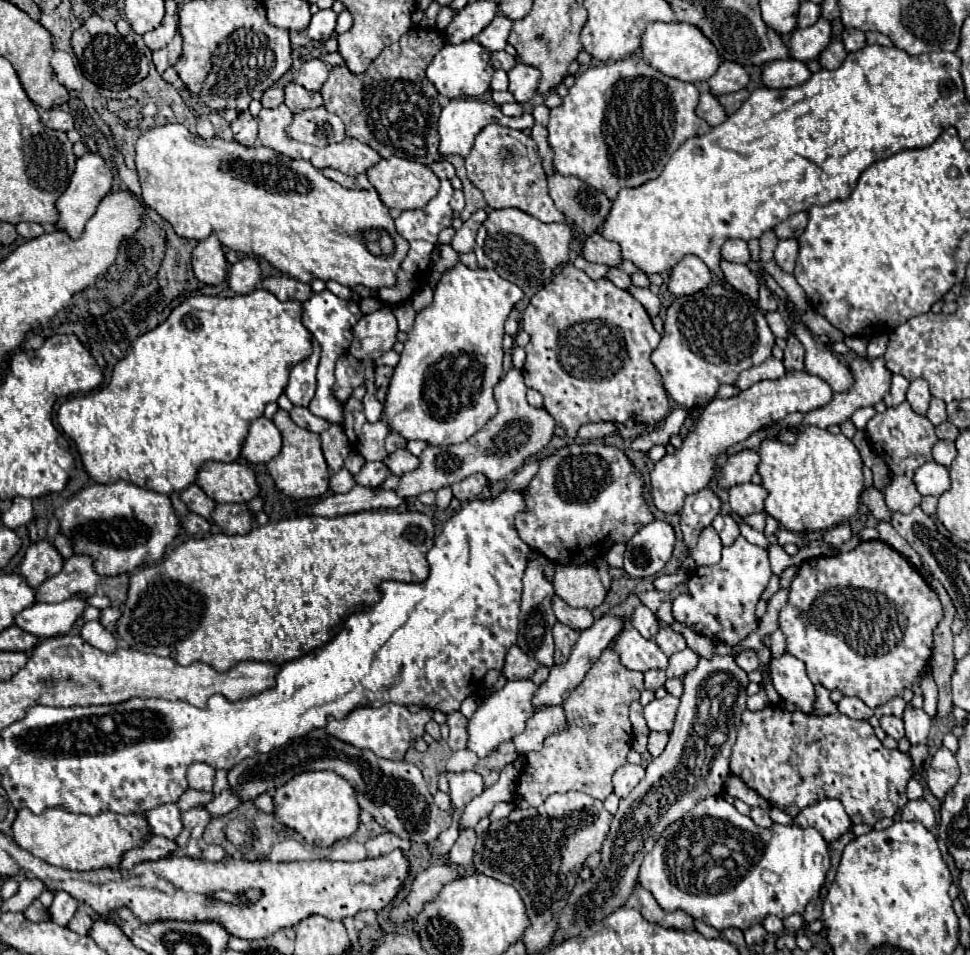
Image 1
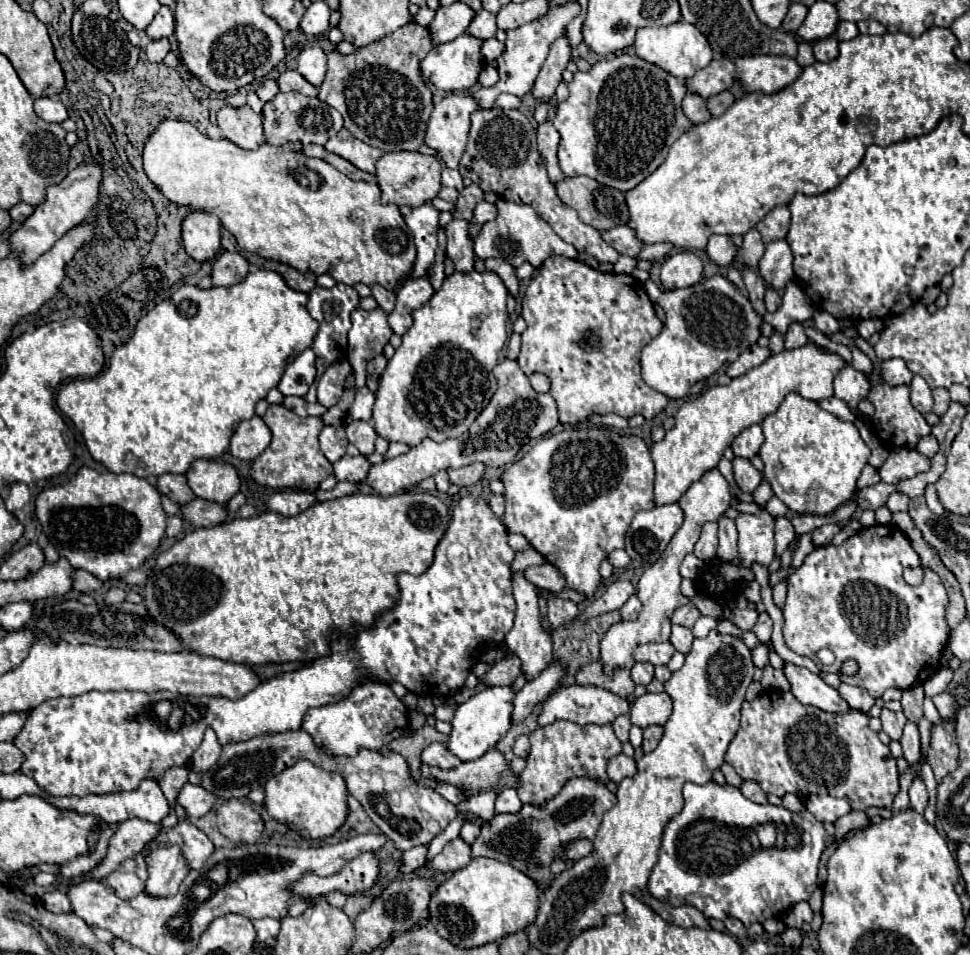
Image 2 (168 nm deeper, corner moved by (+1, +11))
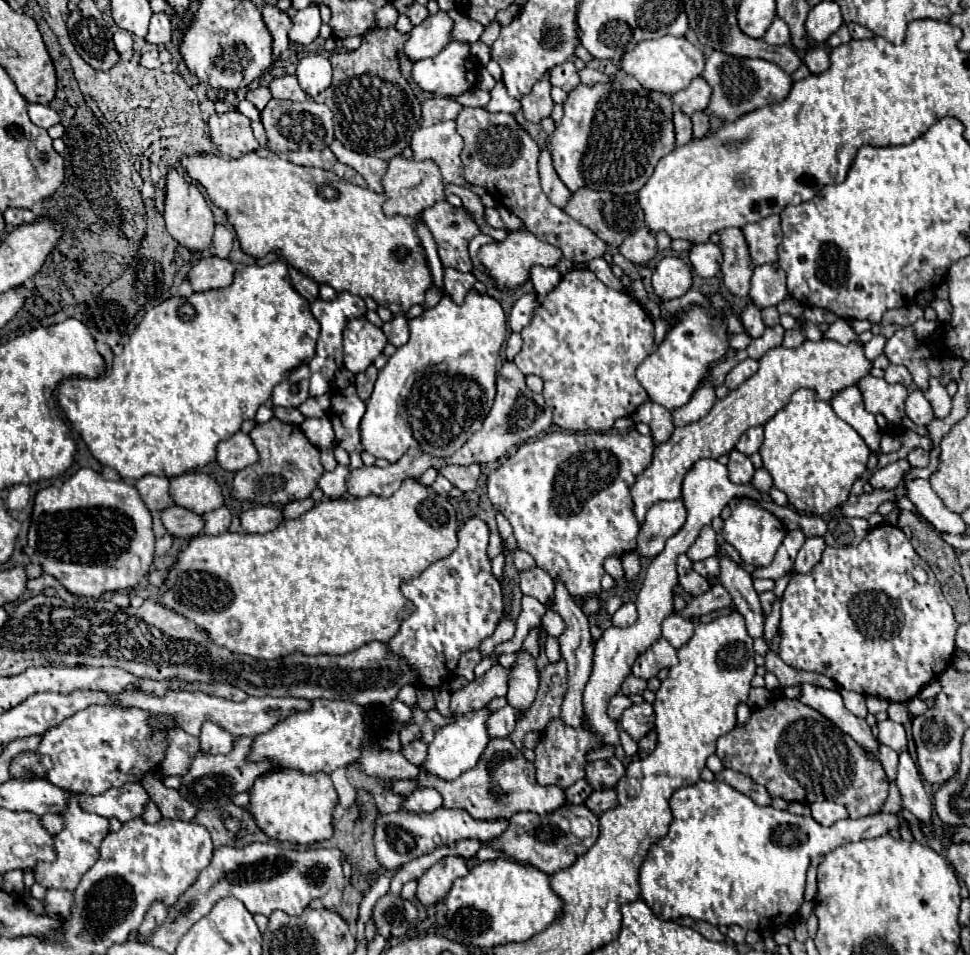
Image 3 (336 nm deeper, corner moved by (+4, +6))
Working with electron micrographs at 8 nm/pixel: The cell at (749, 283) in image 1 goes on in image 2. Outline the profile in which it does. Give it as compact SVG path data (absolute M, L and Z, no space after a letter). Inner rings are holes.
M743 268L741 274L743 274L743 282L745 282L745 288L747 288L747 292L749 292L749 300L751 300L753 308L755 308L755 312L757 312L759 316L765 316L765 312L767 312L767 310L765 310L765 304L763 304L765 284L761 282L761 278L759 278L759 274L757 274L755 270Z

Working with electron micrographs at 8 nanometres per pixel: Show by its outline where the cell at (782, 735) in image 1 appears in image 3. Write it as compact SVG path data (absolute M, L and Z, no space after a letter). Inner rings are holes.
M774 699L766 707L752 711L752 717L744 725L736 725L728 735L722 735L718 739L716 755L722 759L724 767L740 771L752 777L756 783L764 785L772 797L780 797L784 801L814 803L820 801L822 791L826 799L842 803L848 809L850 819L860 819L878 813L888 797L888 777L880 761L872 753L864 751L850 735L840 731L832 721L828 721L812 707L806 707L798 699Z

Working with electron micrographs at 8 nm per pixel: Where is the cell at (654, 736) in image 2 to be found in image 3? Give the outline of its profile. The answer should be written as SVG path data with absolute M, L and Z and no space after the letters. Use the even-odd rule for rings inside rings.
M650 731L646 737L642 737L640 741L638 741L638 755L640 757L646 757L646 755L650 755L654 749L656 749L656 743L658 743L658 737L656 737L656 731Z

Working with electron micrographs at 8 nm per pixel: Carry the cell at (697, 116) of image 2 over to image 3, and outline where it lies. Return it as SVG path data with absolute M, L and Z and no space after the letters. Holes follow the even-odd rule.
M674 111L674 127L676 127L676 145L684 145L692 139L692 119L686 113Z

